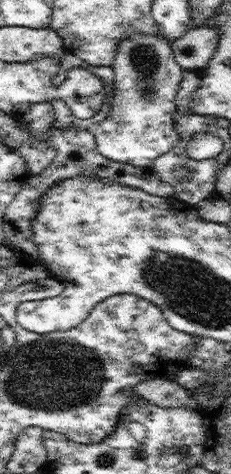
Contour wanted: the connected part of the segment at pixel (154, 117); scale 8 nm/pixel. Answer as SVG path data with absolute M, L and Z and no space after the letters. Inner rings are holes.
M132 34L116 46L112 60L112 108L104 122L92 128L98 152L114 162L132 166L150 166L152 160L176 146L172 116L176 112L176 92L182 80L182 68L172 56L172 44L156 34Z

